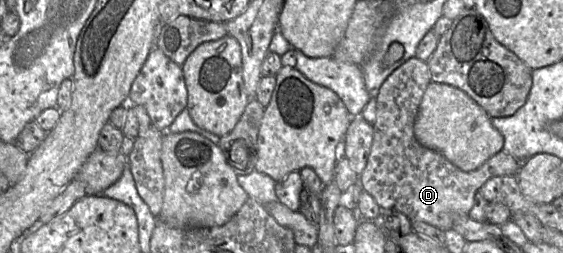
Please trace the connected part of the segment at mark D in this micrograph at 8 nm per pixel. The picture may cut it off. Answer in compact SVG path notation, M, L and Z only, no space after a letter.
M415 57L396 68L381 85L376 100L376 118L373 127L373 141L366 166L358 176L362 190L373 197L381 209L391 209L404 214L410 221L422 221L442 232L452 229L457 215L468 215L479 188L490 178L514 176L520 162L500 151L476 169L463 172L448 162L442 155L422 147L413 134L413 121L422 95L430 83L430 72L426 62Z

